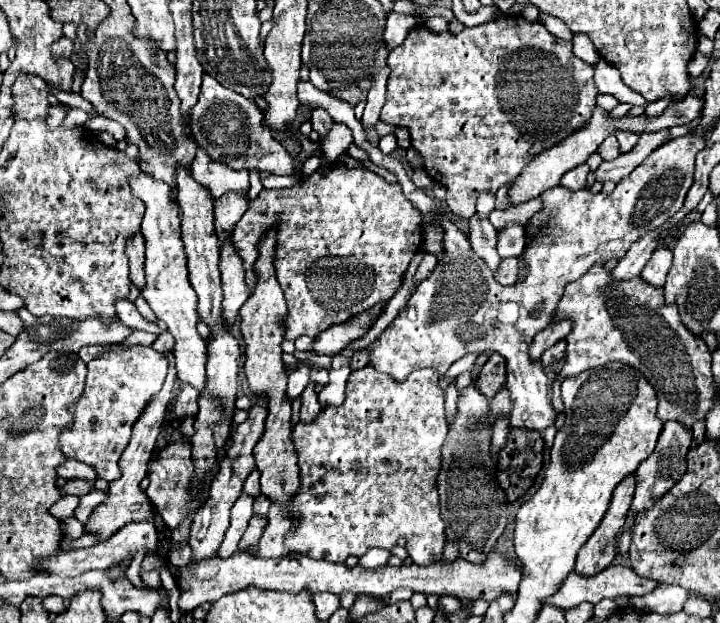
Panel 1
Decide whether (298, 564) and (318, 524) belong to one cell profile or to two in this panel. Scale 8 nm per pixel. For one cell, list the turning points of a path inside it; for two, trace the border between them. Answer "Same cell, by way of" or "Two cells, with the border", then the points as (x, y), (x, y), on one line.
Two cells, with the border (297, 554), (308, 555), (313, 559), (324, 559), (325, 561), (332, 561), (333, 563), (345, 564)

